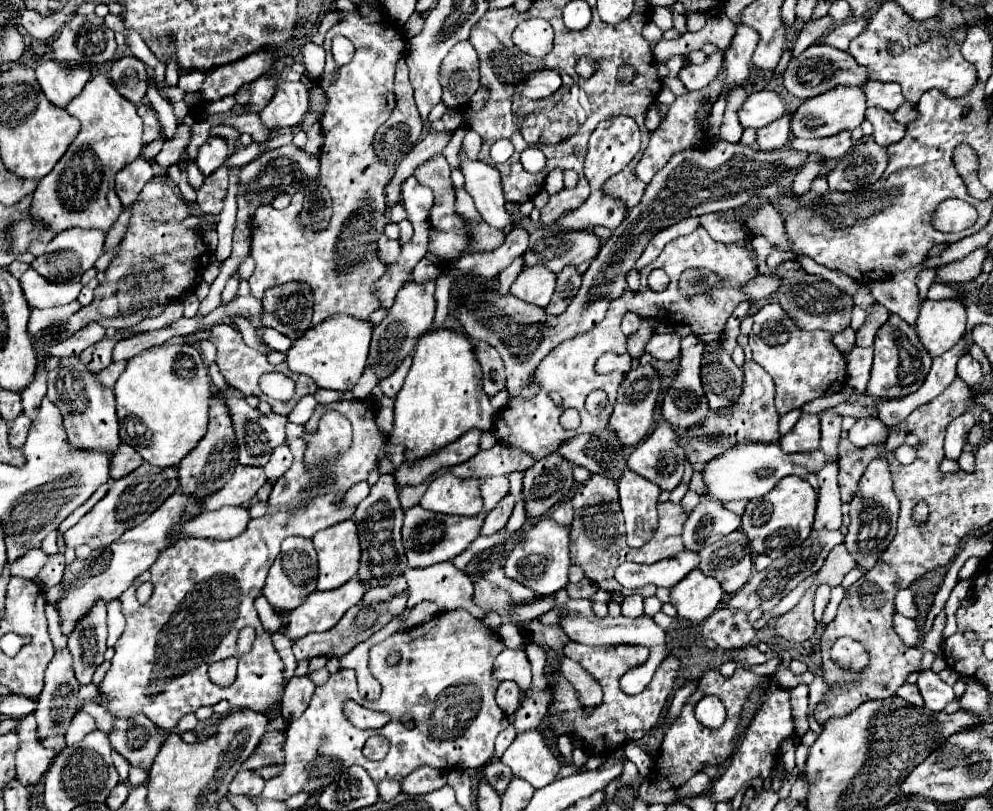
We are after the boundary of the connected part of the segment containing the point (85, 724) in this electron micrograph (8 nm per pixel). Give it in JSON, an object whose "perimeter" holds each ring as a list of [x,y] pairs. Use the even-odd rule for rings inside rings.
{"perimeter":[[[77,713],[77,715],[73,717],[67,733],[65,733],[67,745],[81,741],[81,739],[83,739],[87,733],[91,733],[93,729],[95,729],[95,719],[89,717],[87,713]]]}

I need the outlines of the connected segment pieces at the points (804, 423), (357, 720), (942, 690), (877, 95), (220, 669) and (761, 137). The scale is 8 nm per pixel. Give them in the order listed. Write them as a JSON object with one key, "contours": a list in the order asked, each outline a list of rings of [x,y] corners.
{"contours":[[[[803,413],[797,425],[781,437],[779,445],[785,453],[809,453],[819,449],[819,415]]],[[[347,701],[345,705],[345,713],[349,717],[349,721],[353,721],[353,725],[357,725],[357,728],[381,728],[381,725],[385,725],[385,721],[389,721],[389,715],[385,715],[383,712],[369,711],[361,705],[357,705],[355,701]]],[[[921,671],[917,685],[925,699],[925,707],[931,711],[943,711],[945,705],[955,699],[953,689],[947,683],[943,683],[941,677],[933,671]]],[[[867,83],[861,87],[867,99],[867,107],[881,107],[889,113],[895,113],[907,99],[901,93],[901,87],[897,83]]],[[[230,657],[217,661],[209,667],[209,677],[213,683],[217,683],[219,687],[230,686],[235,678],[237,672],[238,659],[236,657]]],[[[791,109],[785,111],[783,117],[779,117],[777,121],[769,123],[767,127],[757,131],[757,143],[761,151],[775,151],[775,149],[783,149],[789,145],[789,121],[791,121]]]]}

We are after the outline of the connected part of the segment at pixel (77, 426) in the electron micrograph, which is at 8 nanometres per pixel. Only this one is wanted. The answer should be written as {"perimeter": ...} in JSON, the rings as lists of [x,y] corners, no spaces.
{"perimeter":[[[77,355],[61,359],[59,367],[47,373],[47,397],[61,409],[69,443],[85,449],[105,449],[115,453],[121,445],[119,421],[115,413],[115,393],[97,381],[97,375],[81,363]]]}

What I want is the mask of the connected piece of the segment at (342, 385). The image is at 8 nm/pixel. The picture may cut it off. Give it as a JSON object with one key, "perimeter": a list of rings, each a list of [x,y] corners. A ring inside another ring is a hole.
{"perimeter":[[[331,317],[321,325],[311,327],[303,337],[295,339],[287,351],[287,363],[293,373],[303,373],[311,377],[317,387],[349,391],[359,381],[363,369],[367,367],[371,325],[367,321],[357,321],[353,317]]]}

